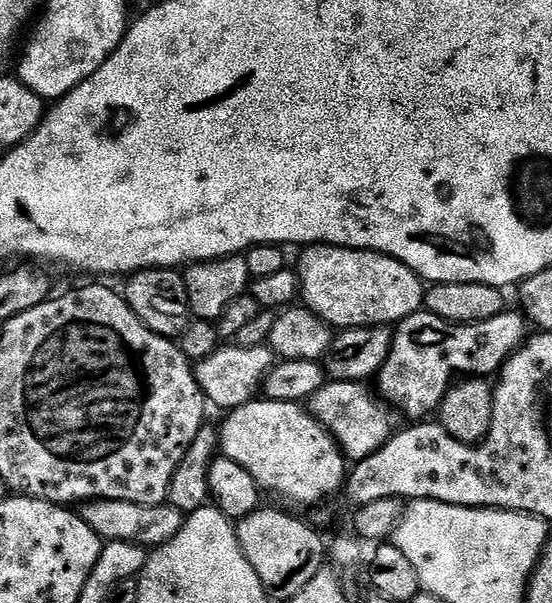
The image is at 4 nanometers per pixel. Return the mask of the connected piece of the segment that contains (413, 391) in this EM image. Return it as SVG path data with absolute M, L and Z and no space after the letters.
M427 310L410 314L395 325L389 357L378 373L379 395L397 413L420 422L439 409L455 372L468 378L492 378L530 335L530 321L523 311L505 310L486 322L455 324Z

